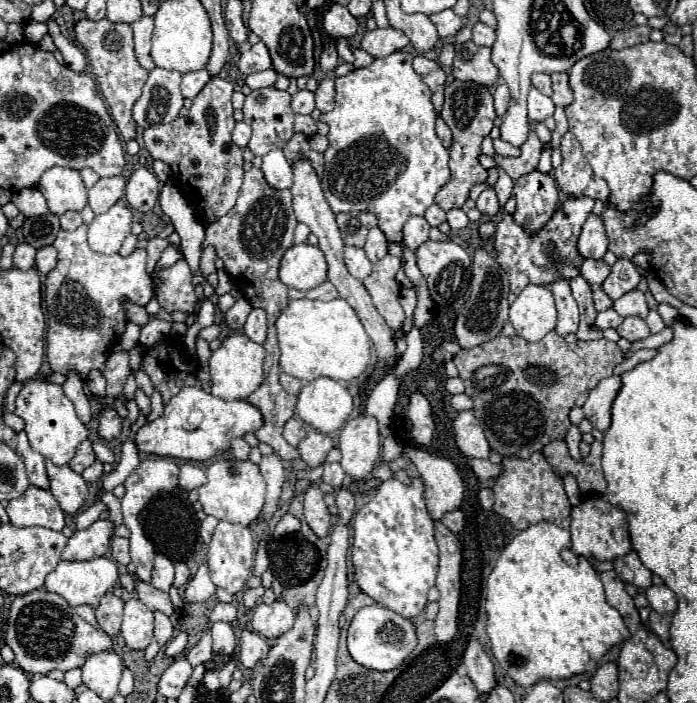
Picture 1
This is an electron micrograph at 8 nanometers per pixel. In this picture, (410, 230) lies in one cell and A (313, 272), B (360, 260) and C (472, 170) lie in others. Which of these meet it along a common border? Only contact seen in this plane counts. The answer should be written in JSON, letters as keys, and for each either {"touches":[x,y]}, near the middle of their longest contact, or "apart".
{"A":"apart","B":"apart","C":"apart"}

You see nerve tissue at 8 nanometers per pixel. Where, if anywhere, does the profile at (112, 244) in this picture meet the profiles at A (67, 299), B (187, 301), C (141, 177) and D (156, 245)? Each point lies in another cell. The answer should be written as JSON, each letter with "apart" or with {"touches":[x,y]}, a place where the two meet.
{"A":{"touches":[94,250]},"B":"apart","C":{"touches":[129,207]},"D":"apart"}

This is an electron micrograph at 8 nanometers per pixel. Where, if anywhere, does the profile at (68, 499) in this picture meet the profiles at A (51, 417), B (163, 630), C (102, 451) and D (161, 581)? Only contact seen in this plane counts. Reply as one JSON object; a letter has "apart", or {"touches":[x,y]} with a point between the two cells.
{"A":{"touches":[54,464]},"B":"apart","C":"apart","D":"apart"}

